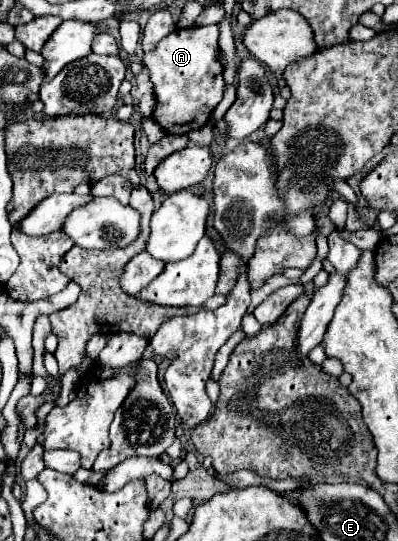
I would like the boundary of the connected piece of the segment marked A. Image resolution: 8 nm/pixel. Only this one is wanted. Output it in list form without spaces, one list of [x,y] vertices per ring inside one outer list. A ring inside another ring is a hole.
[[[219,25],[175,29],[173,33],[159,41],[151,55],[143,57],[157,99],[153,117],[167,133],[183,135],[197,127],[203,127],[209,115],[213,113],[213,107],[223,99],[225,87],[221,77],[223,67],[217,61],[219,55],[217,37]]]

